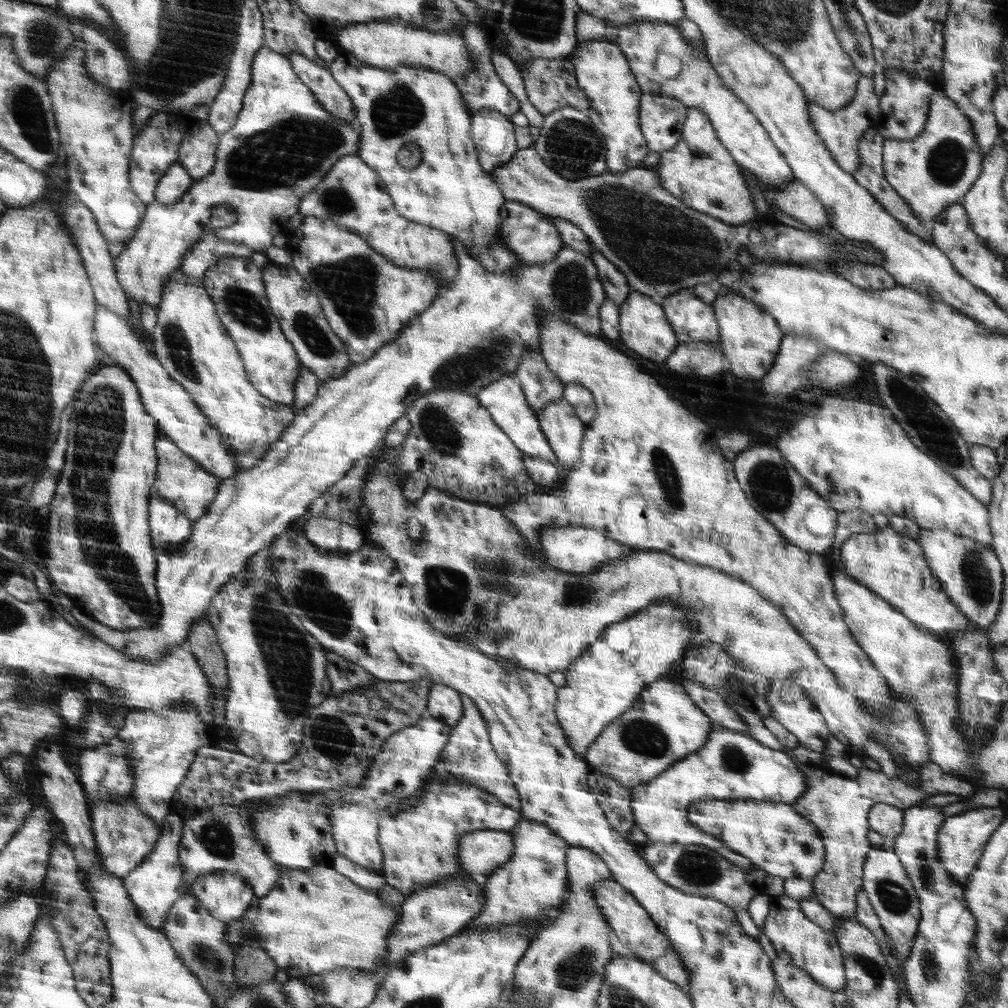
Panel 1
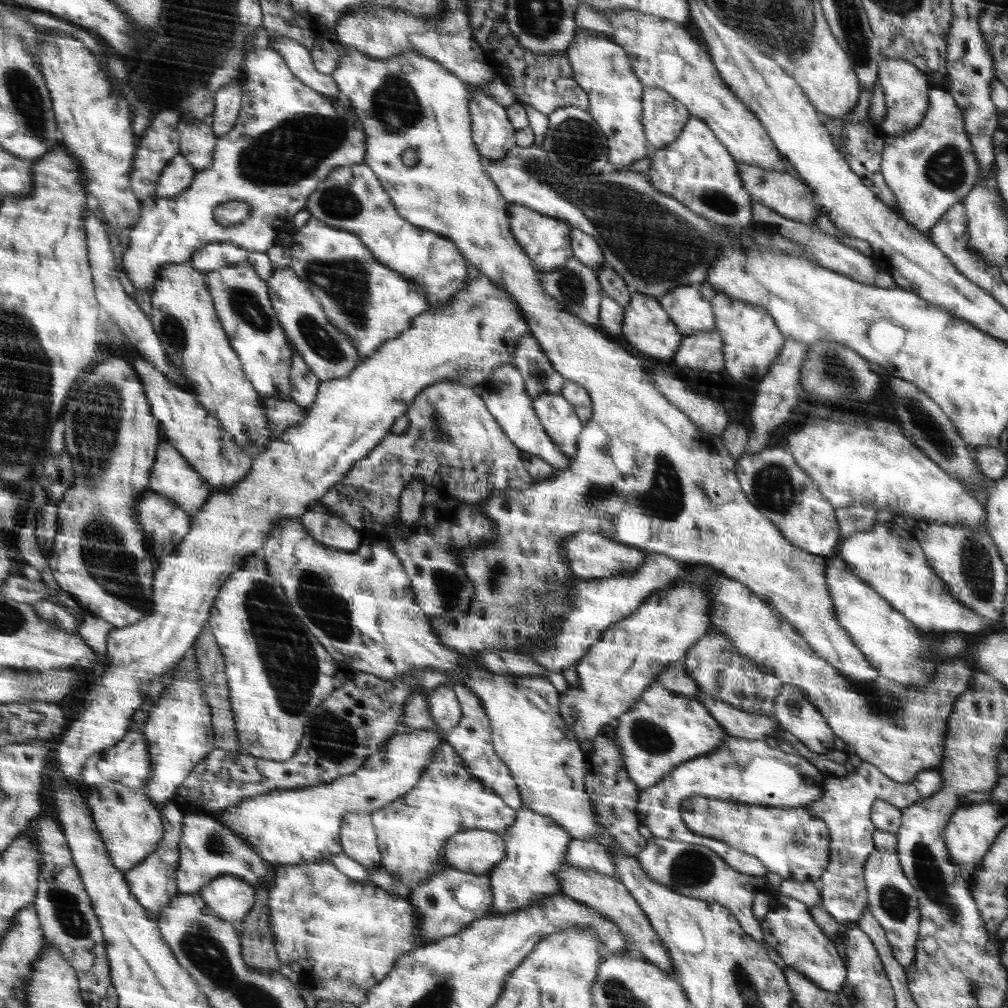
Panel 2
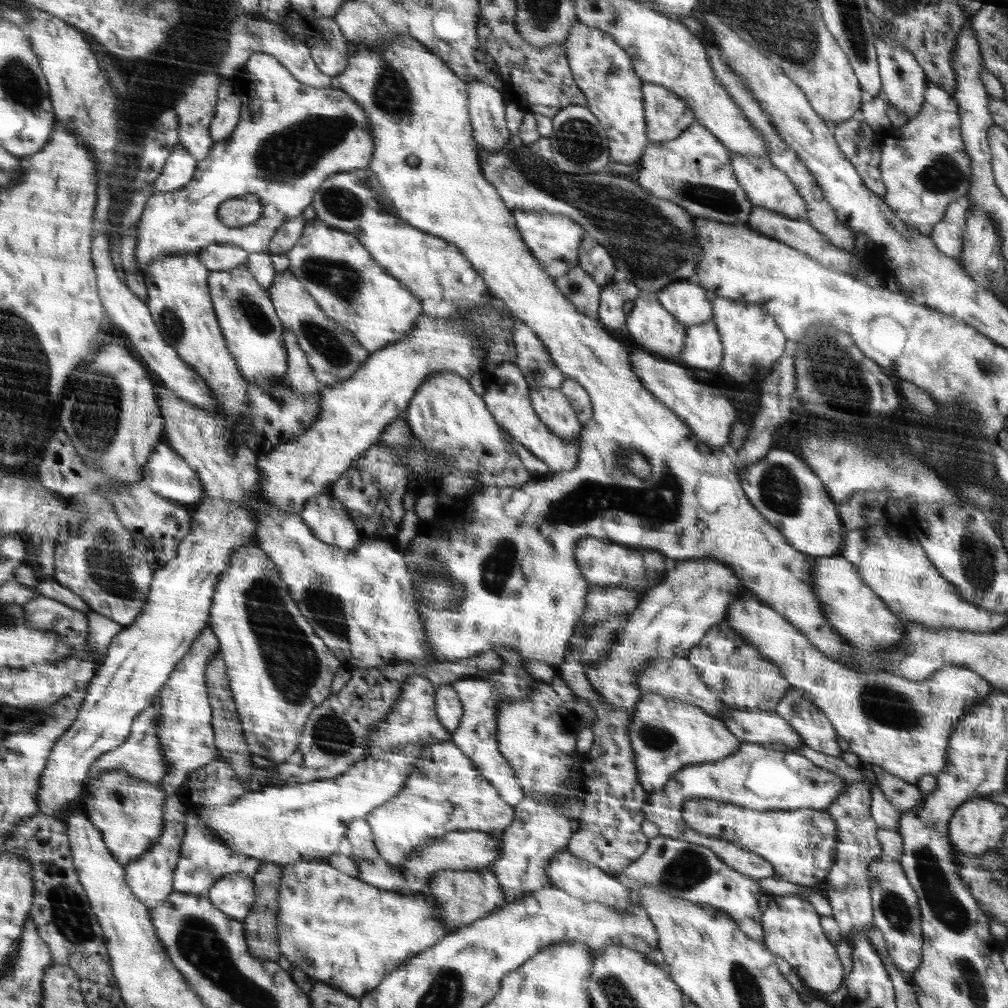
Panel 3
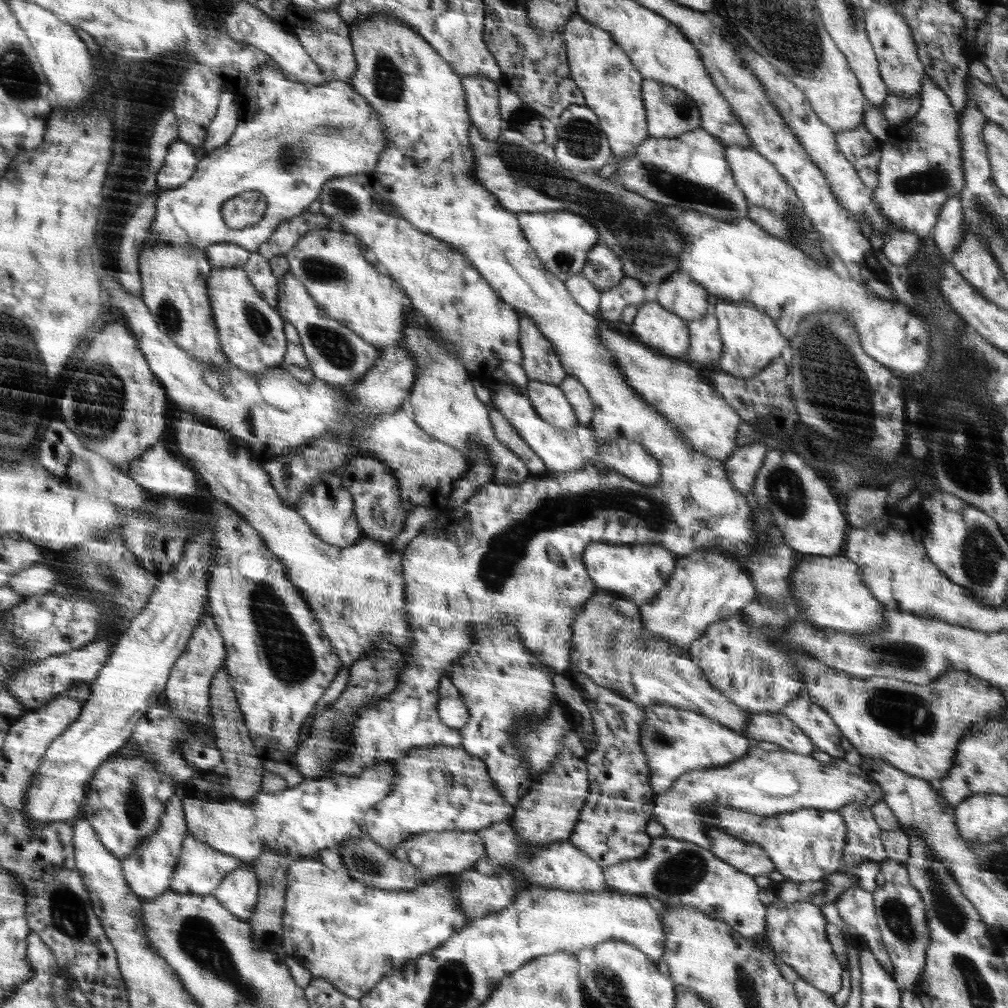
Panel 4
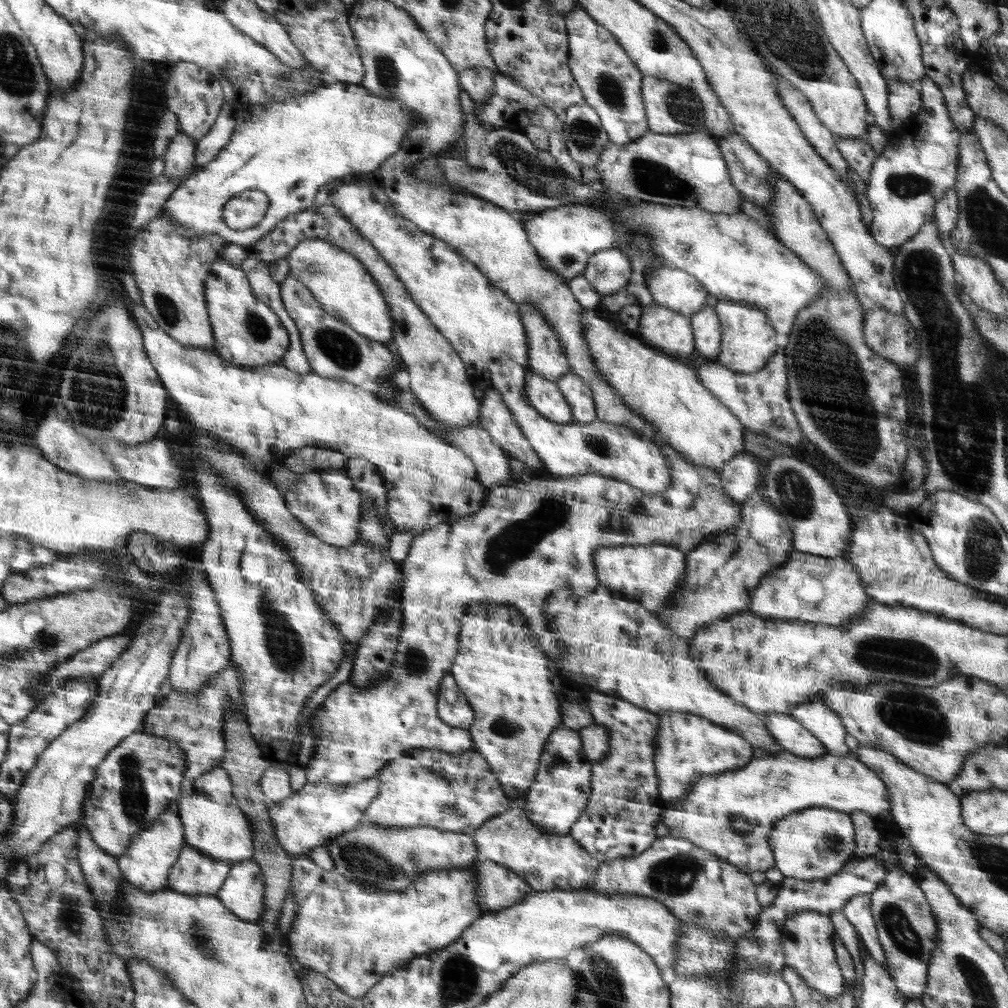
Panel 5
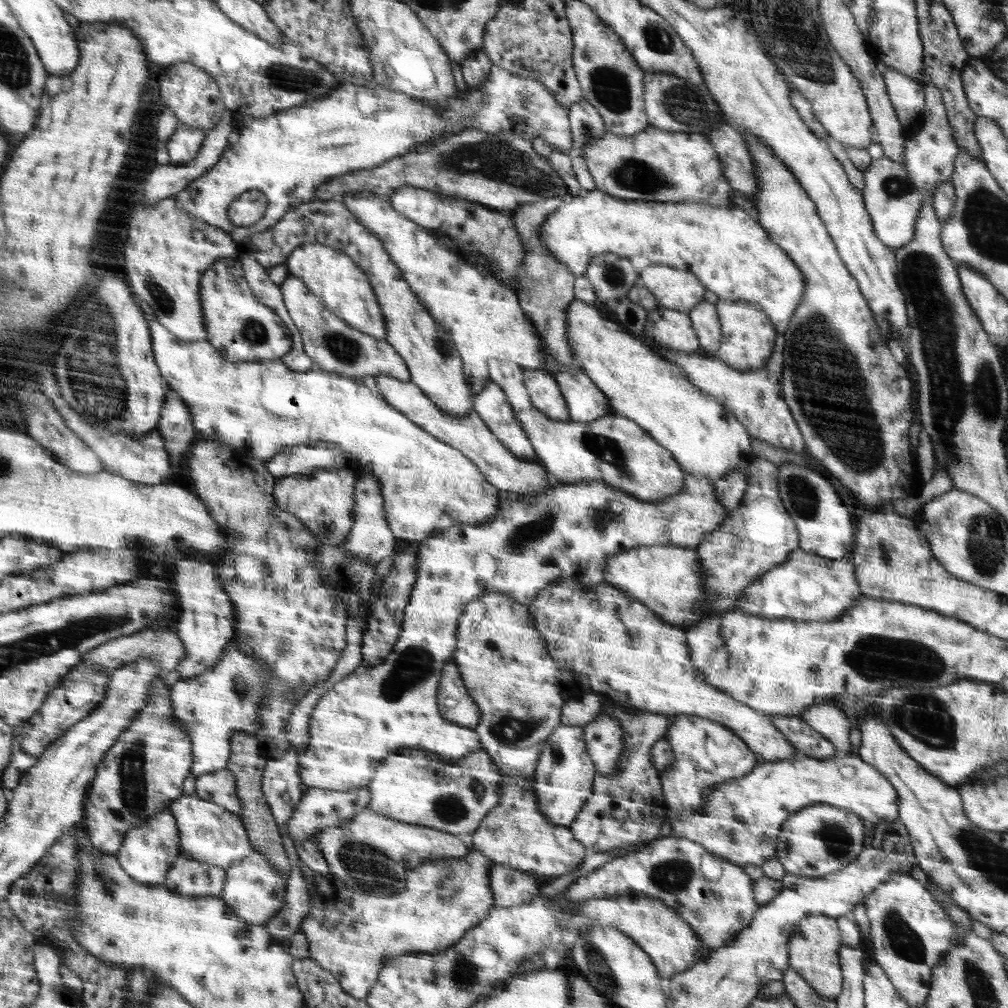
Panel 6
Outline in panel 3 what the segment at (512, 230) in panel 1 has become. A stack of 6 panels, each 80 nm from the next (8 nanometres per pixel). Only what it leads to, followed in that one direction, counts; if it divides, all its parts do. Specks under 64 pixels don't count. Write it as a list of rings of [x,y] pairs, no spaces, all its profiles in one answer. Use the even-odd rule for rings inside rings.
[[[515,210],[514,217],[523,241],[549,275],[562,276],[579,265],[580,241],[588,234],[575,219],[560,214],[536,213],[528,210]]]

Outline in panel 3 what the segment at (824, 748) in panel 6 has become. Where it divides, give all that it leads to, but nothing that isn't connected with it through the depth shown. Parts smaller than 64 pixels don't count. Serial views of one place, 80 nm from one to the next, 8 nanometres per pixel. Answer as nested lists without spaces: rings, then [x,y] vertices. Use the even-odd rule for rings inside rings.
[[[730,709],[722,716],[727,729],[748,743],[781,743],[791,750],[805,745],[802,737],[775,711],[741,711]]]

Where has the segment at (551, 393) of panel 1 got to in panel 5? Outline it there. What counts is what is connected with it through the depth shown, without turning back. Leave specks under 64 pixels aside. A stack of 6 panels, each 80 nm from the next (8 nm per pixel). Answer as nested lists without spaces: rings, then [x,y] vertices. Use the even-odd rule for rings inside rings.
[[[520,304],[519,314],[527,331],[528,345],[531,346],[530,365],[526,368],[542,378],[558,382],[570,370],[567,352],[560,343],[558,334],[547,323],[547,318],[531,304]]]

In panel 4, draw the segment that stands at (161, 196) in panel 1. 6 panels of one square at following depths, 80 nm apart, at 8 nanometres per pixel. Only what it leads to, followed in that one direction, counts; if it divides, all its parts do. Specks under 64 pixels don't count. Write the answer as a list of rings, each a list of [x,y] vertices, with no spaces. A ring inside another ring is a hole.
[[[178,139],[165,156],[162,168],[156,173],[159,188],[175,189],[186,184],[195,174],[200,158],[191,144]]]

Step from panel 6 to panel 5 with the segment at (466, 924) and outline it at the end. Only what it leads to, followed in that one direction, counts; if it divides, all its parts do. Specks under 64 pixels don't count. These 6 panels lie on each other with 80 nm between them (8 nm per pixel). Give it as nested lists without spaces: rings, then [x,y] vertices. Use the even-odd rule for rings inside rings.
[[[298,856],[291,862],[291,892],[297,902],[295,917],[285,935],[288,954],[302,966],[327,975],[341,991],[352,997],[366,996],[388,972],[396,971],[403,962],[433,950],[443,949],[462,936],[483,914],[477,902],[477,870],[475,863],[452,870],[424,870],[402,892],[368,891],[349,881],[334,869],[324,870],[308,856]]]

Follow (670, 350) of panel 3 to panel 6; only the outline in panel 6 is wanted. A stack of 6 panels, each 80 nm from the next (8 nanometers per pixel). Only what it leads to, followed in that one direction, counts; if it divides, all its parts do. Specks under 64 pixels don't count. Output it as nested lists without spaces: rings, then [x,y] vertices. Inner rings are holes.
[[[660,306],[648,310],[643,337],[650,344],[660,343],[686,353],[698,352],[701,346],[690,314]]]

